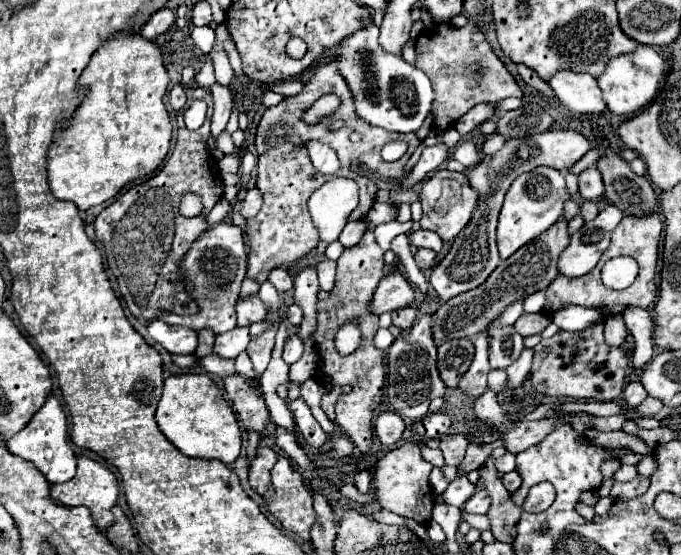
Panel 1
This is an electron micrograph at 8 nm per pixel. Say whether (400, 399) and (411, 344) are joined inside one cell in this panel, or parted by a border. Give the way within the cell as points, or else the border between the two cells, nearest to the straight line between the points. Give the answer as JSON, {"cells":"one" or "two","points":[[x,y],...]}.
{"cells":"one","points":[[411,371]]}

